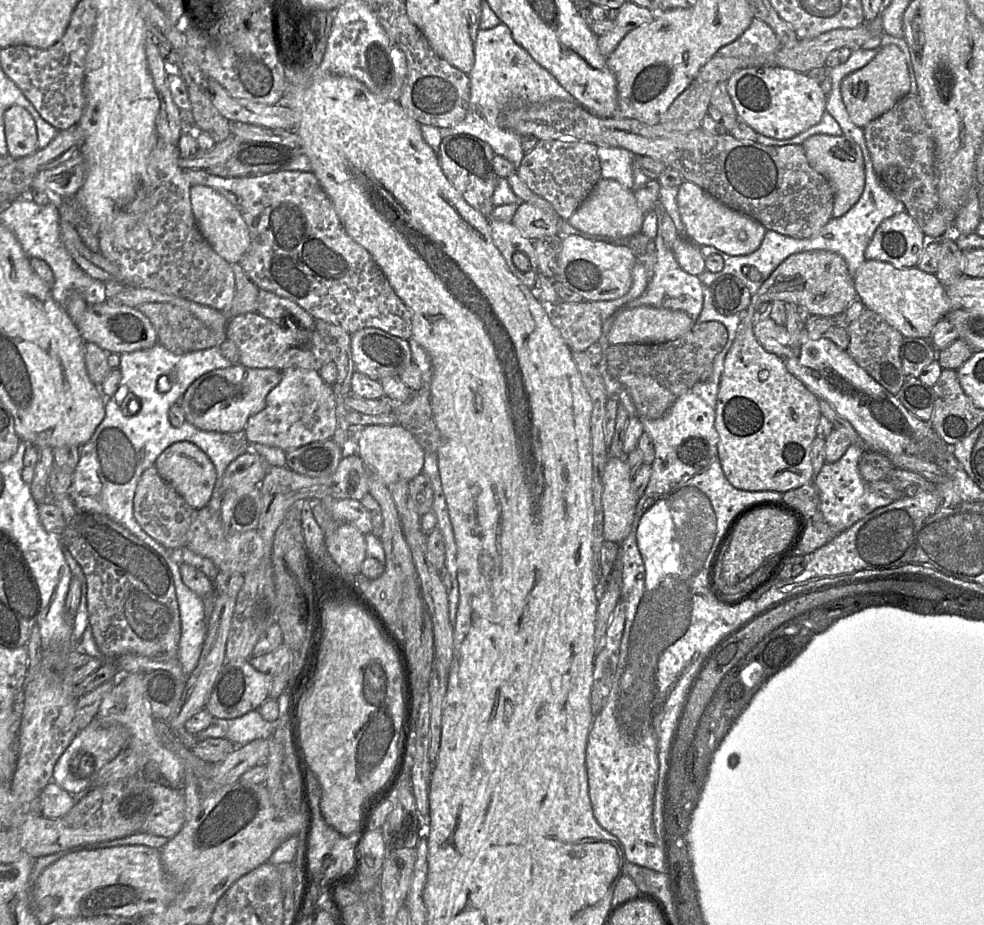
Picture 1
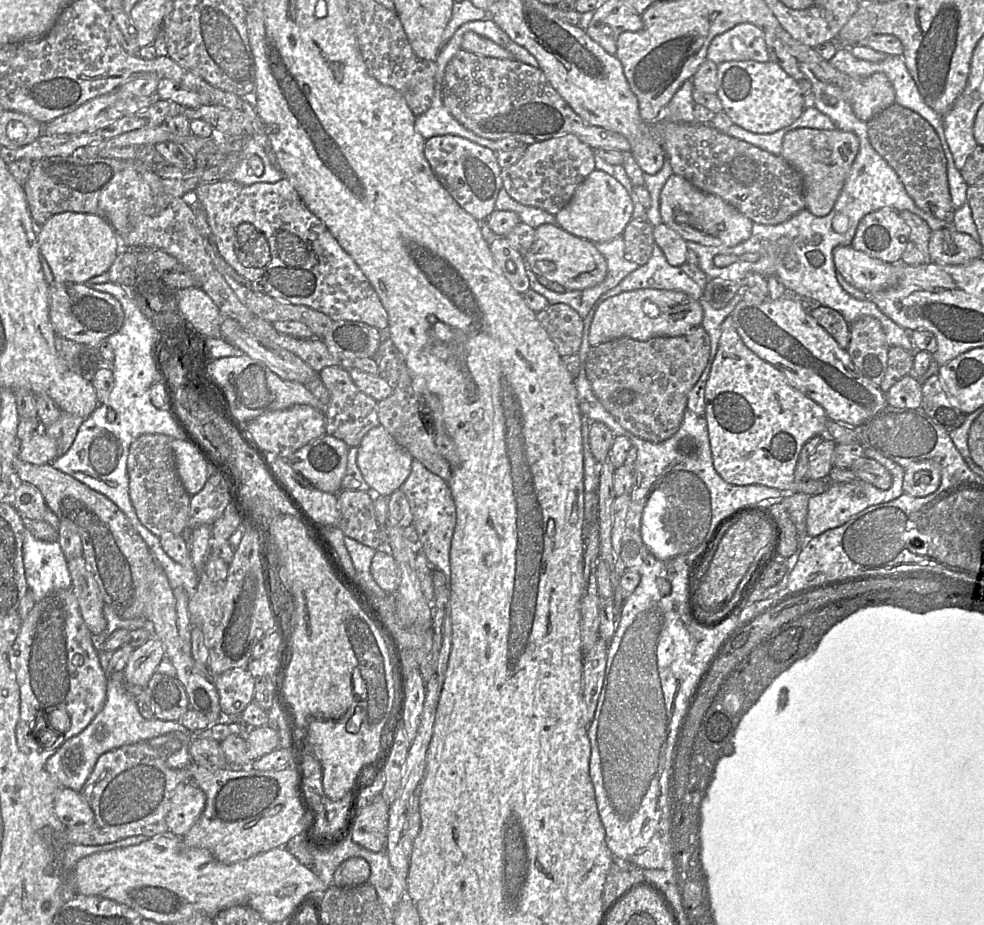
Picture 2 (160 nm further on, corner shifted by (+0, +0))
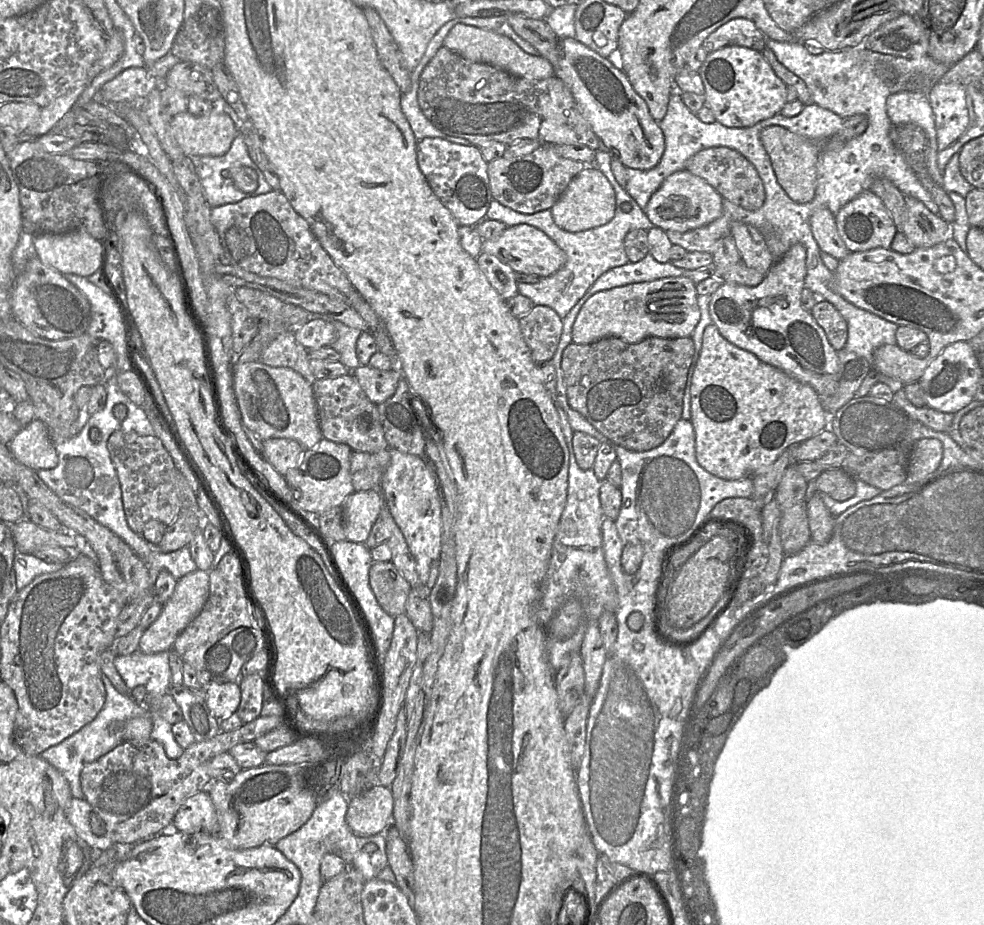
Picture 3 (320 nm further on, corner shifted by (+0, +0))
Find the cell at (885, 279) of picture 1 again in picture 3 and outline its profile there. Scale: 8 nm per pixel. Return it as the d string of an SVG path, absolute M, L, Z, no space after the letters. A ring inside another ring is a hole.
M827 208L816 210L810 217L812 234L822 252L837 260L844 259L850 251L838 233L835 215Z

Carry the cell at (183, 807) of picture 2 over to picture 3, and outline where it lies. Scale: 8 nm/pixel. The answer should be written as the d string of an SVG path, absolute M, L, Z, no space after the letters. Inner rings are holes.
M207 790L189 796L174 816L172 829L188 834L208 832L218 834L216 809Z

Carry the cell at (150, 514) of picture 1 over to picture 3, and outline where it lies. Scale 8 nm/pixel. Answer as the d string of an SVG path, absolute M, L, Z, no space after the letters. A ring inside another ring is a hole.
M113 432L108 450L116 469L122 491L124 512L129 527L141 533L149 520L171 524L181 513L179 473L171 455L154 435L140 436L134 432Z

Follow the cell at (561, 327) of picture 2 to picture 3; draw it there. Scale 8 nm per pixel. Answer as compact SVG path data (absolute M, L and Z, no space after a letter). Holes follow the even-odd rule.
M535 305L528 314L518 319L533 361L551 360L561 338L562 318L549 306Z

